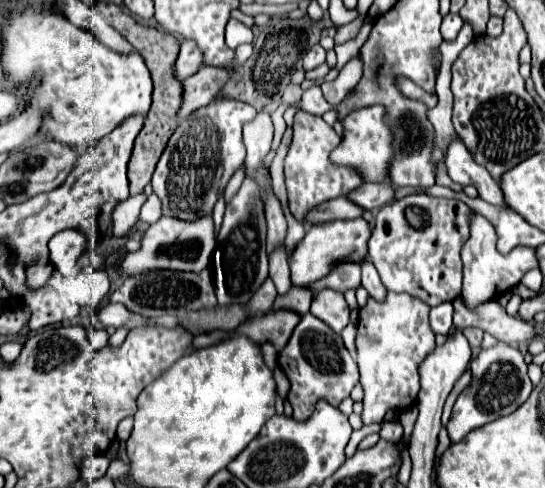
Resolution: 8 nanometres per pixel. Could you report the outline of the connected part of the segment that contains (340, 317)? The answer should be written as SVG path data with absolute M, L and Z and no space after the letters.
M322 289L314 297L310 313L322 319L336 333L342 333L344 327L350 323L350 311L344 301L344 295L334 289Z

